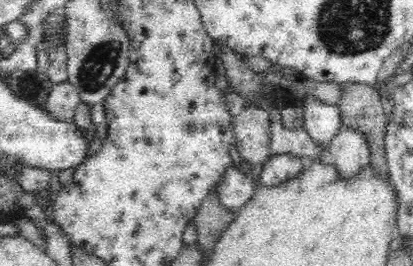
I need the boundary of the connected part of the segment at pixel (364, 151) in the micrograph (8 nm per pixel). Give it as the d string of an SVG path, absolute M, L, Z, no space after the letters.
M343 125L340 131L337 131L336 135L331 139L329 143L329 151L332 154L330 161L338 165L338 170L342 171L342 175L345 177L351 177L362 170L363 167L372 163L372 151L366 134L355 125Z

